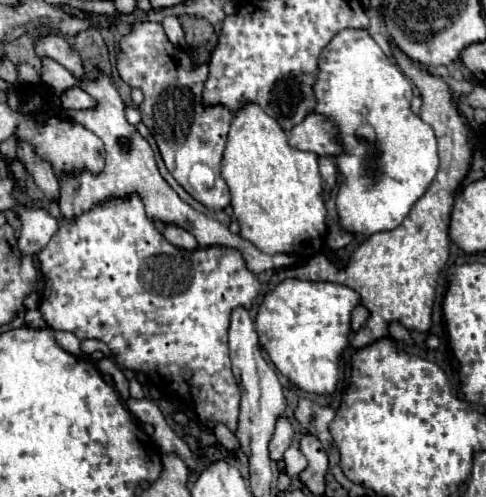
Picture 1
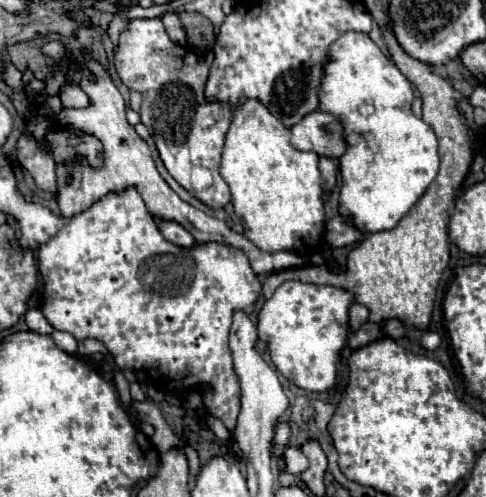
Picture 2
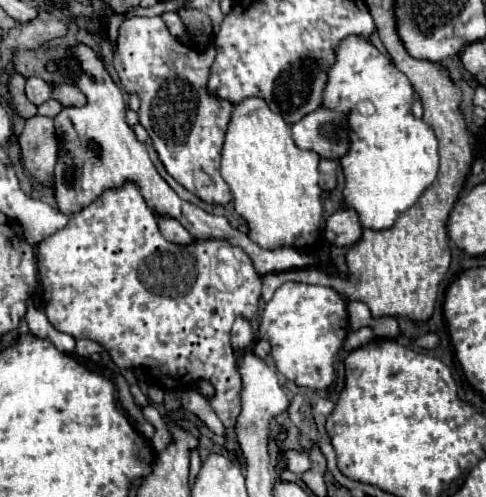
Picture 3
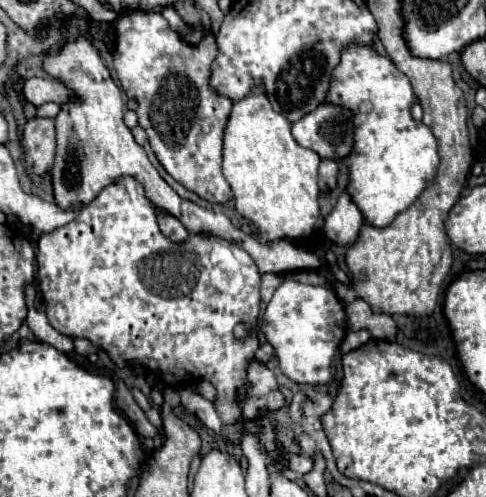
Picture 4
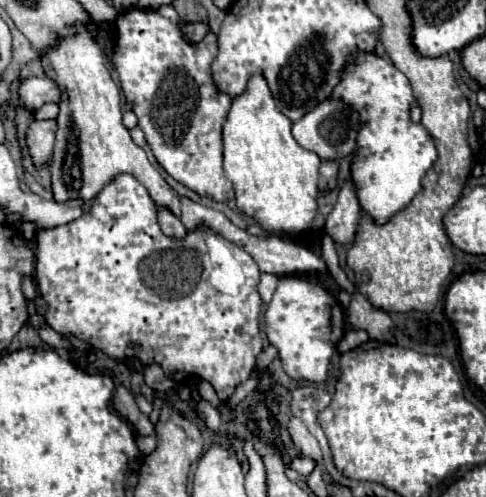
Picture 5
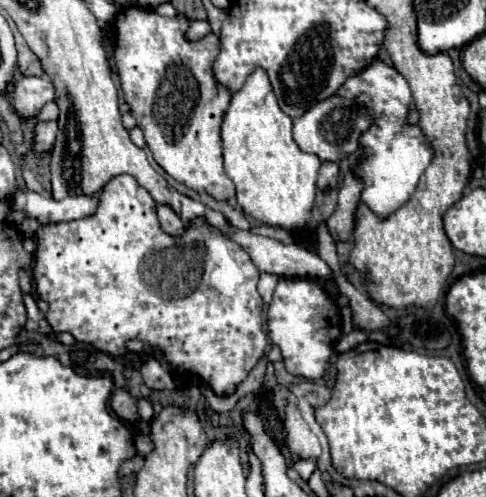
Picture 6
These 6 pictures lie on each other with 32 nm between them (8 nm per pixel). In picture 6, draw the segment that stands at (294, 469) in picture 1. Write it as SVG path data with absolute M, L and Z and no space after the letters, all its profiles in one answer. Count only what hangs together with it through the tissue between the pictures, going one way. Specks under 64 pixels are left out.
M300 460L300 462L294 464L294 468L300 472L302 480L310 480L312 472L316 470L316 462L314 462L314 460Z

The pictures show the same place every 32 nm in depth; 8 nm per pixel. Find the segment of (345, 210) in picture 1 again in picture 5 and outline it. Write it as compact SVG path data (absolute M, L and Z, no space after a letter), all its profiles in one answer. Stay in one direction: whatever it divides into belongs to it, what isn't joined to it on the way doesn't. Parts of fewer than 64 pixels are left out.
M356 54L352 64L342 72L340 84L332 98L352 104L364 122L358 132L358 154L352 162L352 180L358 186L360 206L378 222L384 224L392 214L410 204L420 190L420 180L436 160L436 146L422 124L410 122L412 90L408 78L396 70L390 60L376 54Z

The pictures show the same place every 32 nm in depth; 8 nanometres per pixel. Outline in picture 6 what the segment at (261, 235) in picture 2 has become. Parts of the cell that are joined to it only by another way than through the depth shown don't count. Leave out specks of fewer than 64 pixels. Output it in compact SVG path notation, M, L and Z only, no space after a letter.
M256 68L244 86L232 94L222 120L222 148L226 176L234 182L238 204L246 214L280 228L304 226L308 222L320 160L294 144L292 118L280 110L264 68Z

